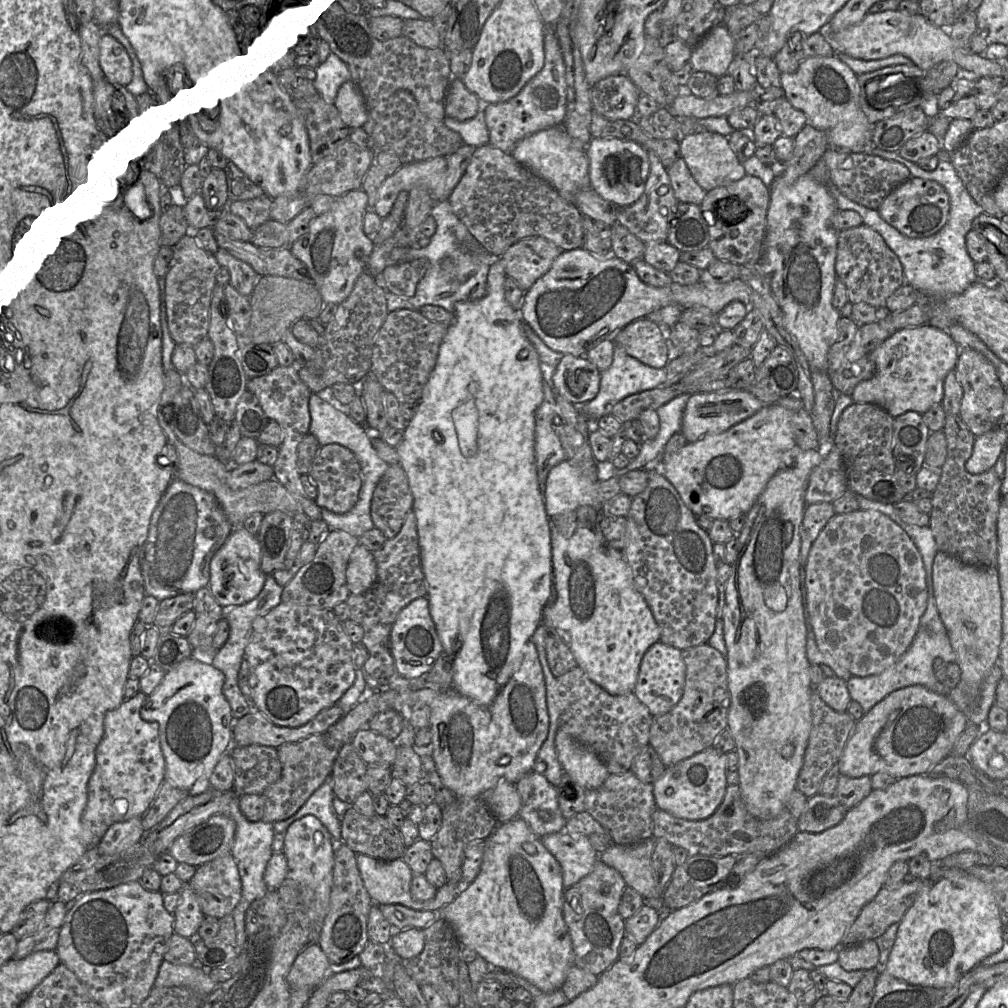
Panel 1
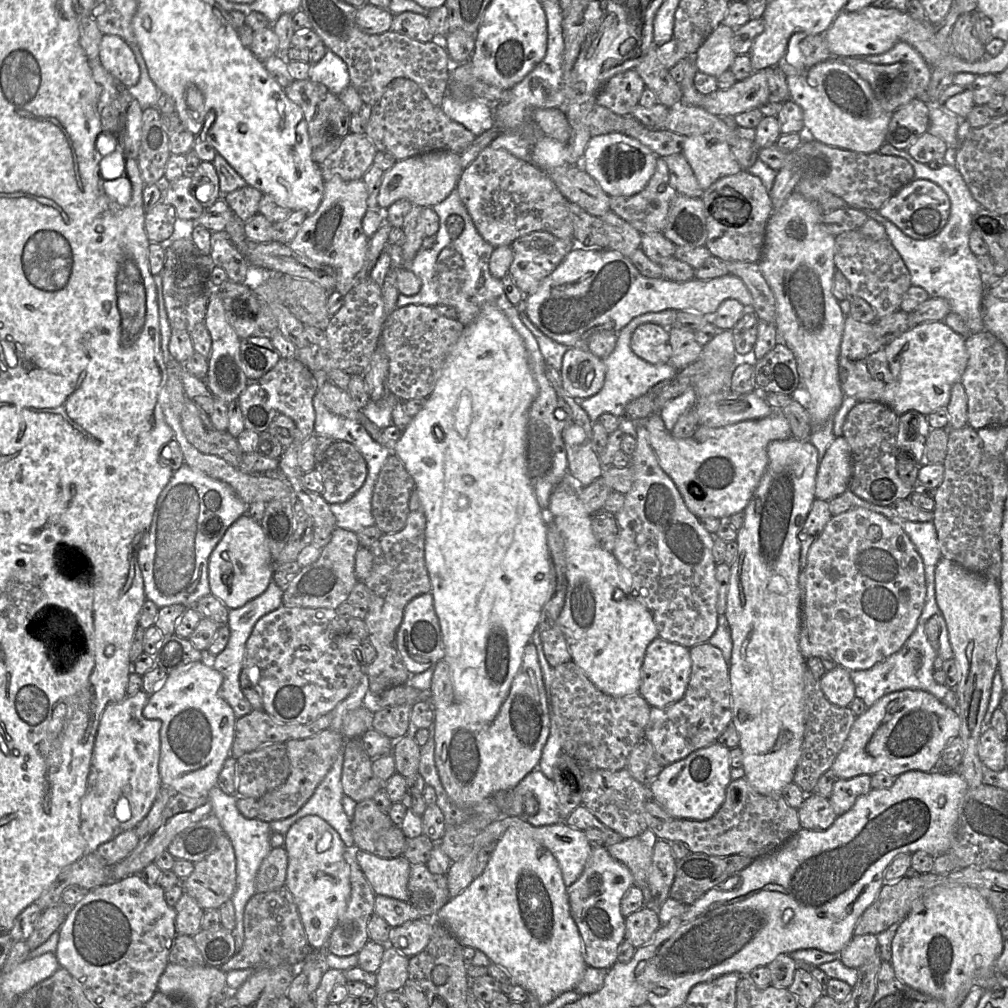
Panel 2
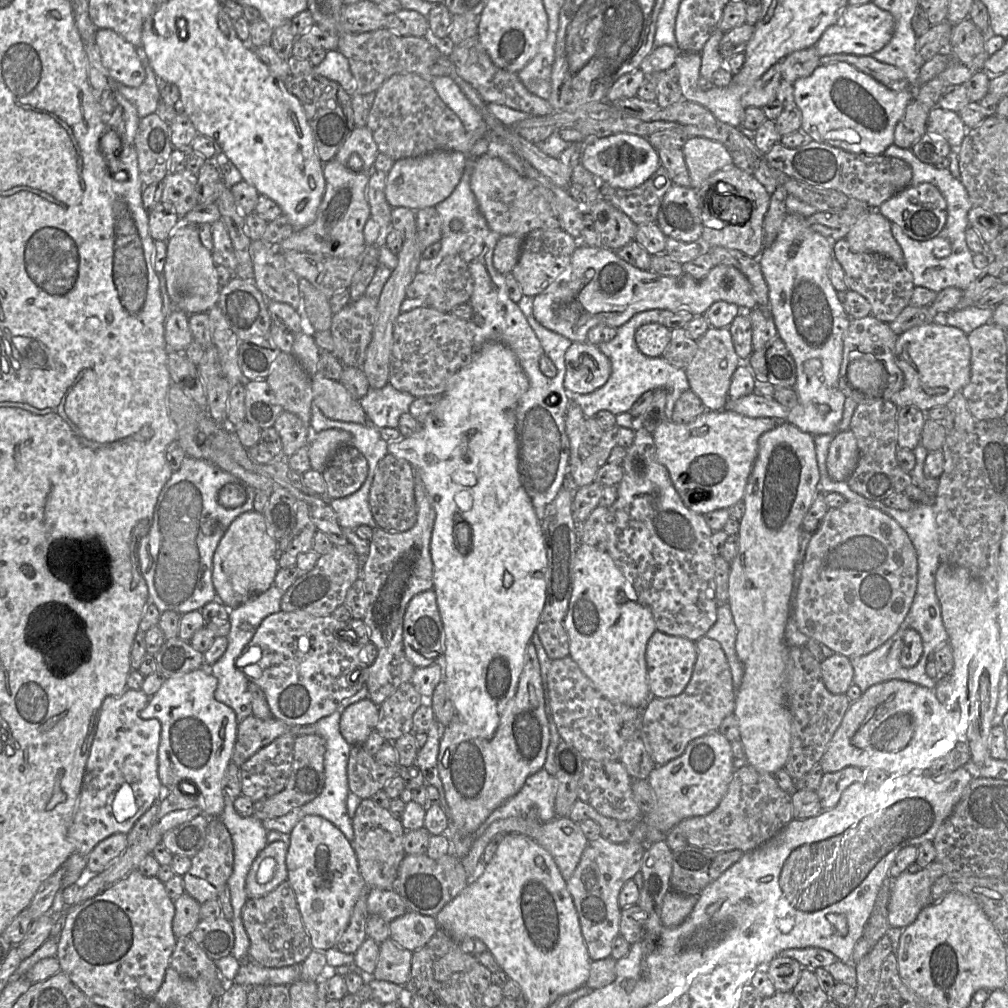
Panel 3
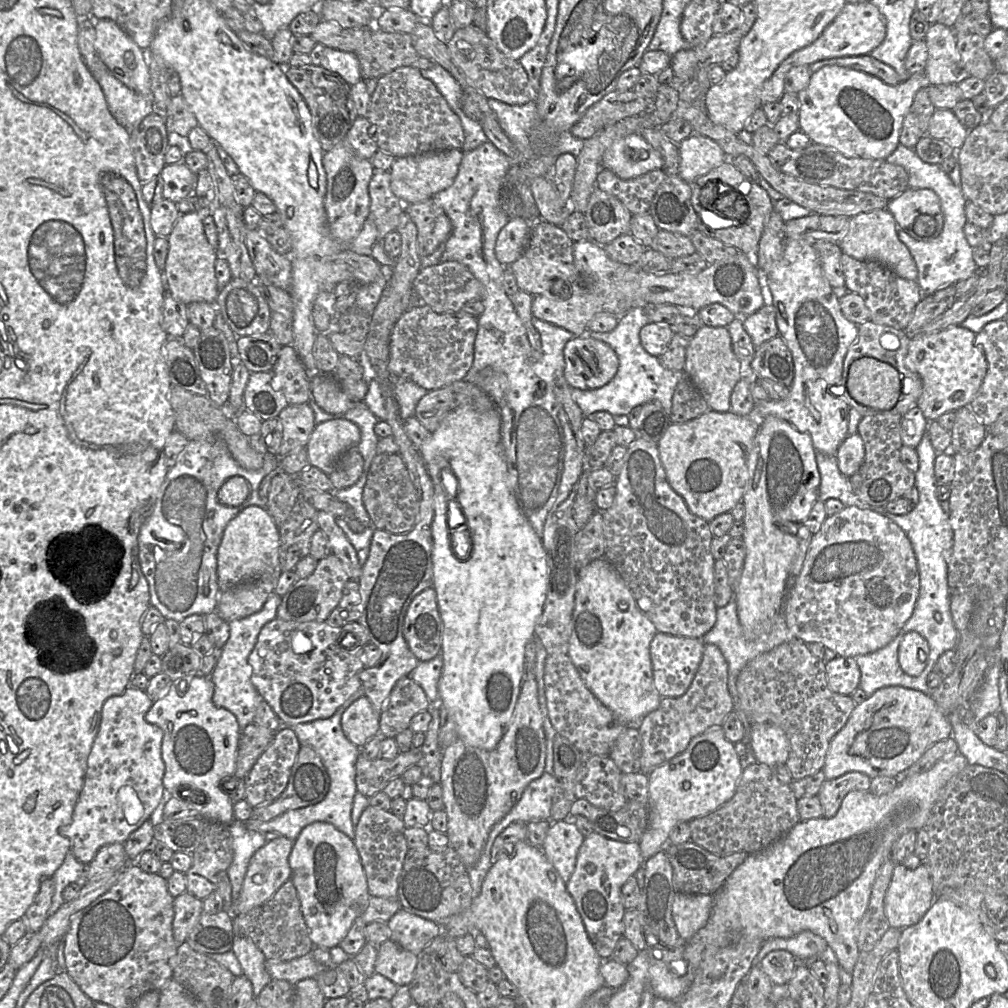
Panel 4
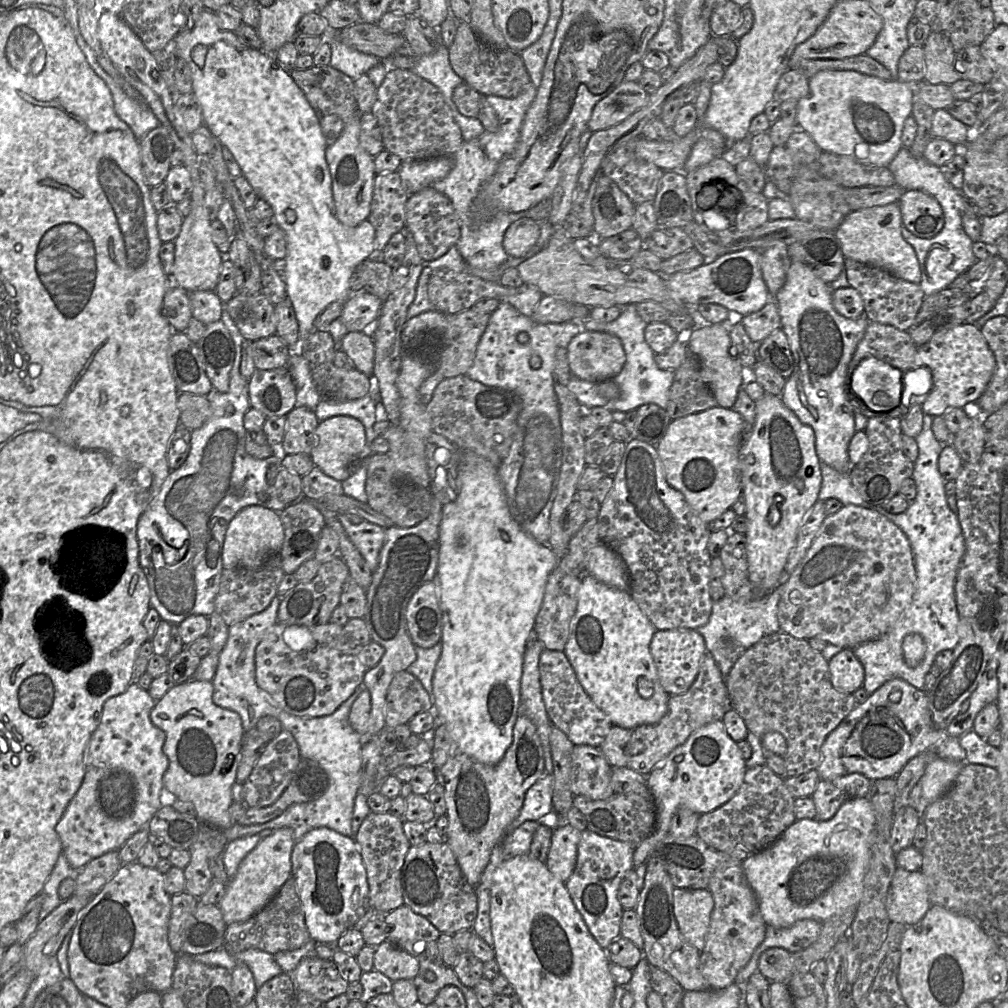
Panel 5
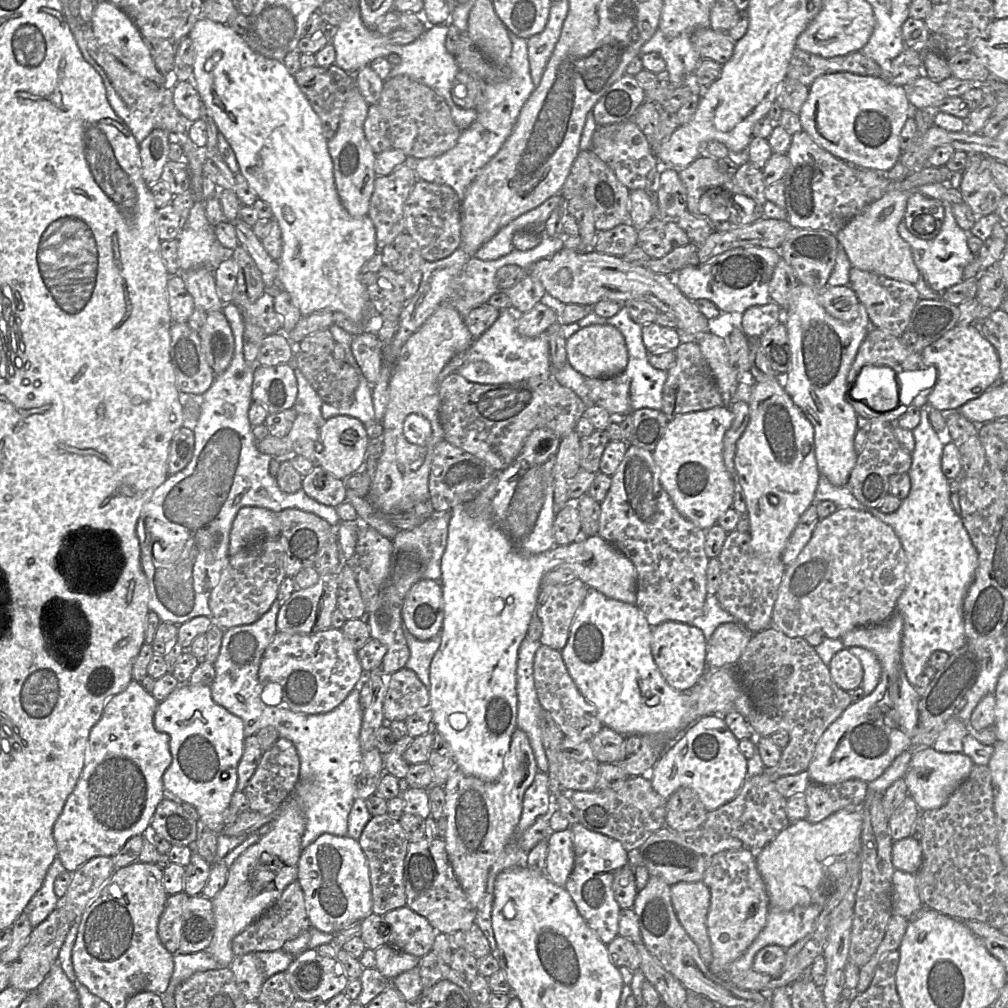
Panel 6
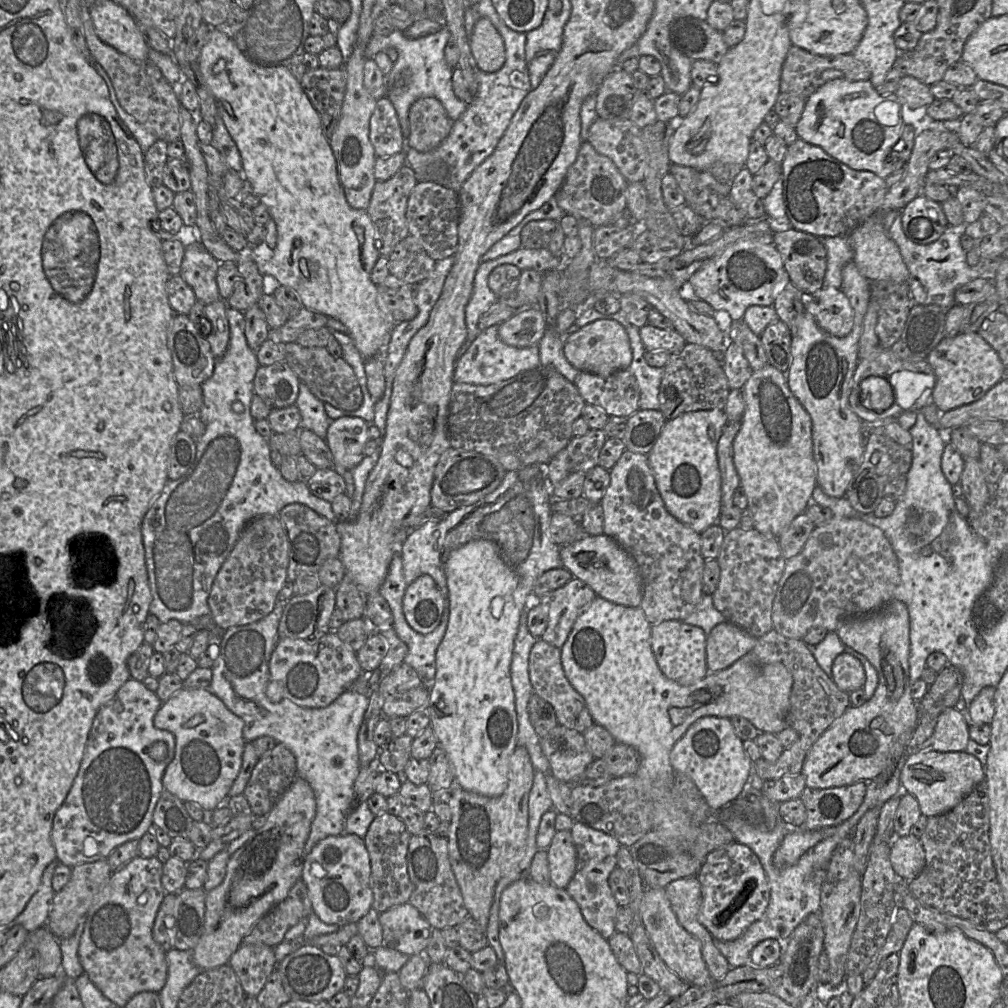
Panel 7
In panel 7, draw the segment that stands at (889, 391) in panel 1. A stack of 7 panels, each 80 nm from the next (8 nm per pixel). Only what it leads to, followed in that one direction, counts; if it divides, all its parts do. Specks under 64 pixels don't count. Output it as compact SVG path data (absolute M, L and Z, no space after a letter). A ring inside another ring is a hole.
M959 333L951 338L944 337L929 353L927 361L936 378L932 402L941 412L978 401L1006 375L1006 368L998 354L979 333Z

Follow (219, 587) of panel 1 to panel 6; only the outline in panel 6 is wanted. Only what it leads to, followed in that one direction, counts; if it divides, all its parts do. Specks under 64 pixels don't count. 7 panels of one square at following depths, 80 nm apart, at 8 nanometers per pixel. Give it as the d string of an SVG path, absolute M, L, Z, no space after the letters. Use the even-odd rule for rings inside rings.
M255 506L242 507L232 523L229 556L235 555L260 538L276 538L281 534L278 513Z

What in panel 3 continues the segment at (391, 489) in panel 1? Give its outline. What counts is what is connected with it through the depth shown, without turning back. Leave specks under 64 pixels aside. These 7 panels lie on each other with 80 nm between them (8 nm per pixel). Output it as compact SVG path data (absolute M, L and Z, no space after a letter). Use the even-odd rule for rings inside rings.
M388 454L379 461L369 492L369 507L377 528L390 533L403 533L416 523L414 469L405 459Z

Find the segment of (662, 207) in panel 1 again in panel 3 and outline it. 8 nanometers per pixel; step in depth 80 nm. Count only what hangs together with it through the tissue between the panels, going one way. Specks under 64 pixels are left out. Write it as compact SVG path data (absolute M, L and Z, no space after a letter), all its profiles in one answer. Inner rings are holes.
M660 165L638 187L622 189L599 182L599 190L604 200L625 213L638 226L656 222L663 197L671 185L667 170Z

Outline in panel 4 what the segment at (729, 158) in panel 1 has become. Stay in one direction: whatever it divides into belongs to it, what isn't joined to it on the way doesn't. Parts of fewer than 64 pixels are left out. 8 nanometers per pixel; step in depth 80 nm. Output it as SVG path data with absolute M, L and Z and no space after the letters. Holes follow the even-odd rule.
M691 134L679 144L678 175L688 184L729 159L711 138Z

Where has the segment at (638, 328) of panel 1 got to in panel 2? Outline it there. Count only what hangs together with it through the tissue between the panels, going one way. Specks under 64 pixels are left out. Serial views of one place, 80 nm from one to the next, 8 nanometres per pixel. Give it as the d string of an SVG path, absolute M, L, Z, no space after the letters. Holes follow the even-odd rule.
M654 323L638 326L631 337L631 349L641 359L654 364L670 363L669 330Z

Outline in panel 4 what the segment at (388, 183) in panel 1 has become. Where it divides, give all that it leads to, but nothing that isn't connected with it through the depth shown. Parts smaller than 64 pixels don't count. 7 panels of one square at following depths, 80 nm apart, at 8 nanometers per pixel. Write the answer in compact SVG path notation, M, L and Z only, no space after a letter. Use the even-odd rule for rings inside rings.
M452 149L396 158L389 171L391 175L391 190L404 205L432 199L435 194L449 188L453 184L462 157L463 151L461 149Z

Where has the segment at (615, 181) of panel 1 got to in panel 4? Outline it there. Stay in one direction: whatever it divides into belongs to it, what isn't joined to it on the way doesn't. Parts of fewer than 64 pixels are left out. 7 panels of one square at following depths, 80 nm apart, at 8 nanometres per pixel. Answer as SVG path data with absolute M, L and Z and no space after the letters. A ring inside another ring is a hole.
M633 133L616 140L604 153L602 167L628 180L663 169L664 160L641 135Z

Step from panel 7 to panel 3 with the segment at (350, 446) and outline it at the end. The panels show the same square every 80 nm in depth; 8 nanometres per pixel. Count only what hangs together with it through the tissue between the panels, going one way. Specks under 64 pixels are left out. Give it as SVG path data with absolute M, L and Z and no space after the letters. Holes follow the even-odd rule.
M337 428L313 434L309 441L311 468L322 472L340 447L352 445L351 439L352 435L349 432Z

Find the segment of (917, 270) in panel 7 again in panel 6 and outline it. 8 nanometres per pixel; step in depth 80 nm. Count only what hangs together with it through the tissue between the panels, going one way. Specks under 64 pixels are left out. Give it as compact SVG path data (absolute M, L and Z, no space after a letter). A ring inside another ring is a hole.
M933 183L922 185L916 189L917 192L938 200L944 208L944 222L935 238L924 240L916 237L907 229L903 220L898 225L898 233L910 245L915 265L919 271L915 287L920 300L942 300L942 296L948 288L963 281L963 271L974 257L968 247L968 232L957 224L952 212L953 204L945 200L947 185Z

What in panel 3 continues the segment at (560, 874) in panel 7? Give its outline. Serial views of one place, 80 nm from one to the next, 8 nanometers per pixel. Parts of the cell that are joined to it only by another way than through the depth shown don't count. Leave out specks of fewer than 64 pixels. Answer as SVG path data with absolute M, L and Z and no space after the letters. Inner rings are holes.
M514 816L498 820L493 822L486 829L486 831L473 842L468 854L461 860L467 877L472 876L476 870L478 862L481 860L484 854L485 848L498 834L519 834L535 841L553 857L566 883L571 879L576 867L579 864L581 855L588 843L588 840L579 825L572 821L570 817L554 818L541 826L530 825L526 821L525 817L522 816Z

